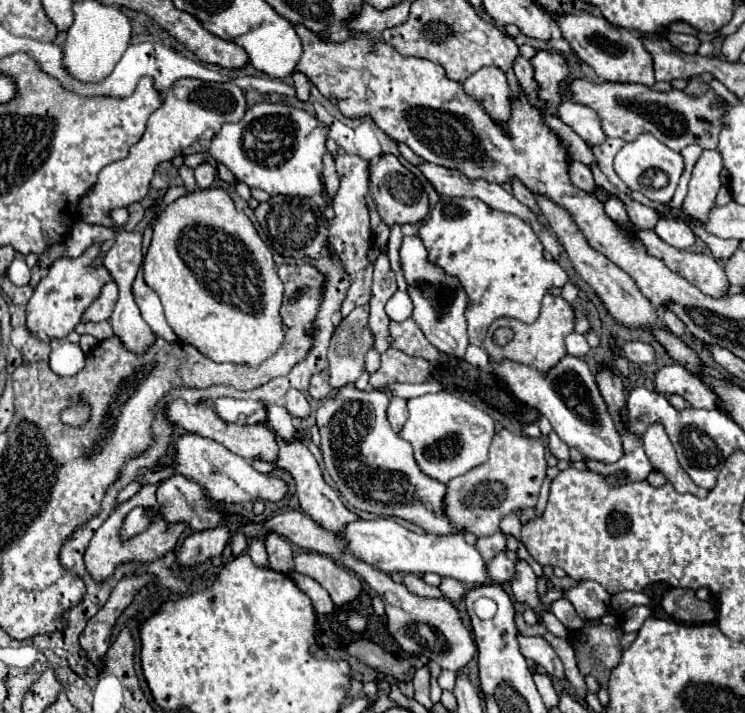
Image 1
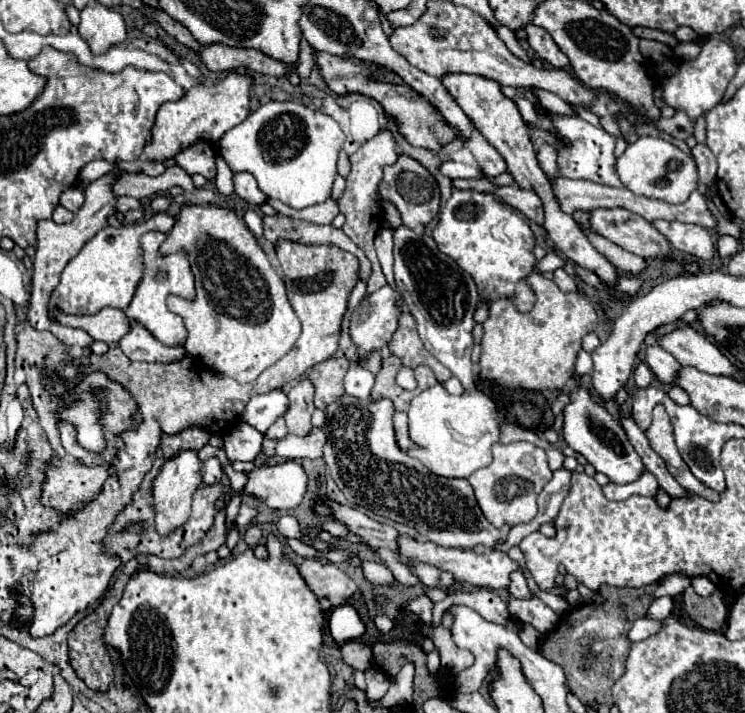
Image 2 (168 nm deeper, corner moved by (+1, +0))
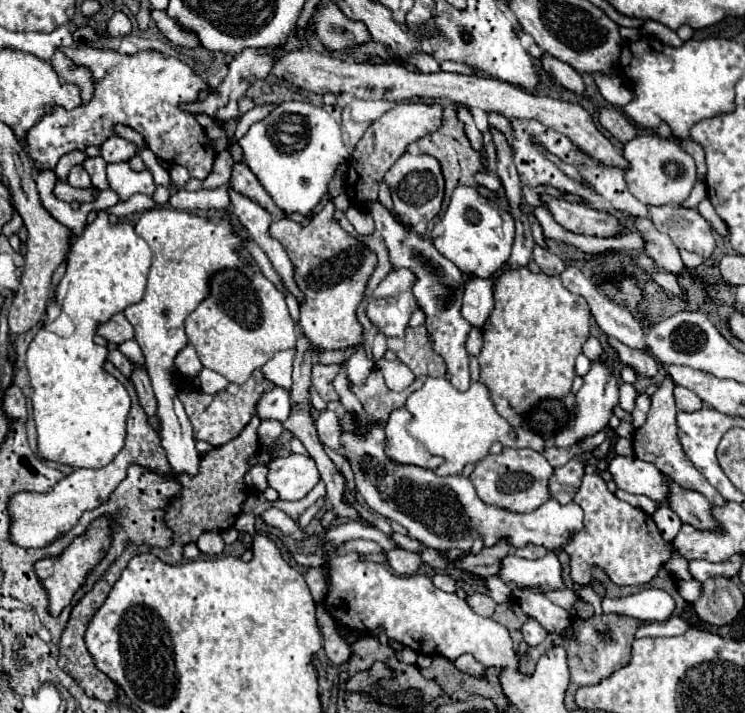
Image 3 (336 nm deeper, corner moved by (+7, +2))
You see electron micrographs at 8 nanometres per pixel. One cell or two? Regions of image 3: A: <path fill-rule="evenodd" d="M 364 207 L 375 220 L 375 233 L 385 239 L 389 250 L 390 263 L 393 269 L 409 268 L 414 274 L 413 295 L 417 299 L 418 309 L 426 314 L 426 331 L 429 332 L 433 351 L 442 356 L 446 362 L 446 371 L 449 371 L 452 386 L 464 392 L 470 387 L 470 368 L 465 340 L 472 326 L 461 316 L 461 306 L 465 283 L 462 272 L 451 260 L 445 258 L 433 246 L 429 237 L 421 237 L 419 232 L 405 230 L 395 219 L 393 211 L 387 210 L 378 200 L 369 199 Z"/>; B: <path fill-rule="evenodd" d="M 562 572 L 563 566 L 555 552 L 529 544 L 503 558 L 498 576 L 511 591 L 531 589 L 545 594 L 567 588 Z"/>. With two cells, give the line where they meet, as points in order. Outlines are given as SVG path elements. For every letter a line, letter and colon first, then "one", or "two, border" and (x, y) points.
A: one
B: two, border (547, 552), (544, 556), (537, 559), (527, 559), (512, 553)

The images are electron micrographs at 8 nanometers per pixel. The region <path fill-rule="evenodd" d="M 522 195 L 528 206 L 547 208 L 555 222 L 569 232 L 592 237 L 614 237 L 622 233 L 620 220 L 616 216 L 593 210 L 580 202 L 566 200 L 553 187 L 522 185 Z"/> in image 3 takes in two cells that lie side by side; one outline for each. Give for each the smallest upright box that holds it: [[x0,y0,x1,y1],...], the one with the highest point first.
[[522,185,562,207],[540,193,622,237]]

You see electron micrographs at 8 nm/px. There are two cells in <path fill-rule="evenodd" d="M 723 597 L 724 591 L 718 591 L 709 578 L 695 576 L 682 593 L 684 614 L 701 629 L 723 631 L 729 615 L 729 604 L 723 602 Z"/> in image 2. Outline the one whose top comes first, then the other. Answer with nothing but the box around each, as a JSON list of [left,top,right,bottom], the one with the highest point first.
[[691,576,717,598],[682,585,729,631]]

